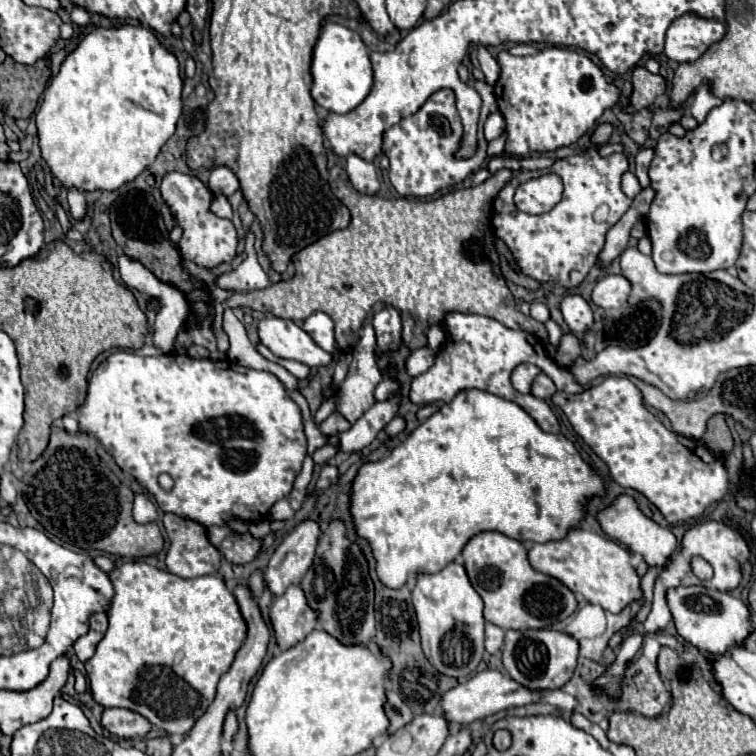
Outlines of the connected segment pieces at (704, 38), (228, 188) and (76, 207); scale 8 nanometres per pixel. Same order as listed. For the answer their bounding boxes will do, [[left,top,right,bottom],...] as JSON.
[[664,13,726,63],[208,167,238,197],[68,189,88,221]]

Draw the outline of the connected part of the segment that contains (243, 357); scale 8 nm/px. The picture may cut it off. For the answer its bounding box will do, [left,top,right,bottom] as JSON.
[224,309,298,391]

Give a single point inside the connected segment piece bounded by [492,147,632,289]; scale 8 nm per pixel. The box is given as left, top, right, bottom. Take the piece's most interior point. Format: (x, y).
(562, 246)

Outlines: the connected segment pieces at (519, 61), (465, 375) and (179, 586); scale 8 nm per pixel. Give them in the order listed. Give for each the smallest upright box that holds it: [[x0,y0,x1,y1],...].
[[494,47,620,157],[409,313,584,409],[86,561,246,735]]

